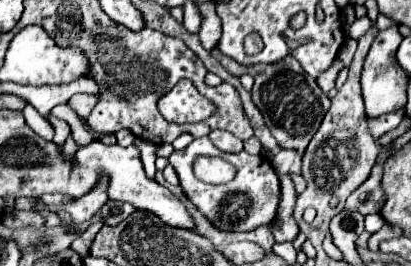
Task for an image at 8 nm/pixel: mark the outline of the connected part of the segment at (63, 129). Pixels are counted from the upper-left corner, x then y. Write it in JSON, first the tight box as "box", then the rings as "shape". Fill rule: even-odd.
{"box":[49,117,71,147],"shape":[[[49,117],[49,121],[51,121],[51,125],[53,125],[53,129],[55,129],[55,143],[61,147],[63,143],[65,143],[65,139],[67,139],[67,135],[71,133],[71,129],[69,129],[69,125],[65,123],[65,121],[61,121],[61,119],[55,119],[55,117]]]}

